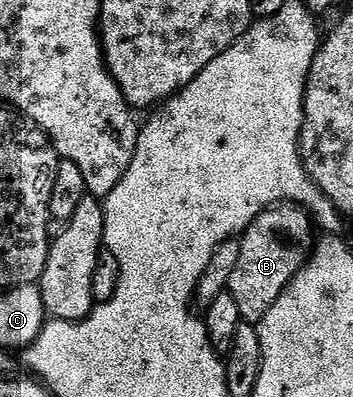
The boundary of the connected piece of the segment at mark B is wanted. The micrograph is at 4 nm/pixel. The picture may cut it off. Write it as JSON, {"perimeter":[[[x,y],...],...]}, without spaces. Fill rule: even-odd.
{"perimeter":[[[280,204],[275,207],[273,215],[267,210],[259,215],[258,225],[247,228],[250,234],[242,234],[240,238],[240,256],[232,270],[228,292],[236,302],[239,316],[243,323],[257,324],[272,308],[272,304],[286,291],[287,284],[302,268],[298,264],[301,252],[297,243],[283,244],[280,236],[291,234],[306,235],[306,224],[310,216],[297,205]]]}

